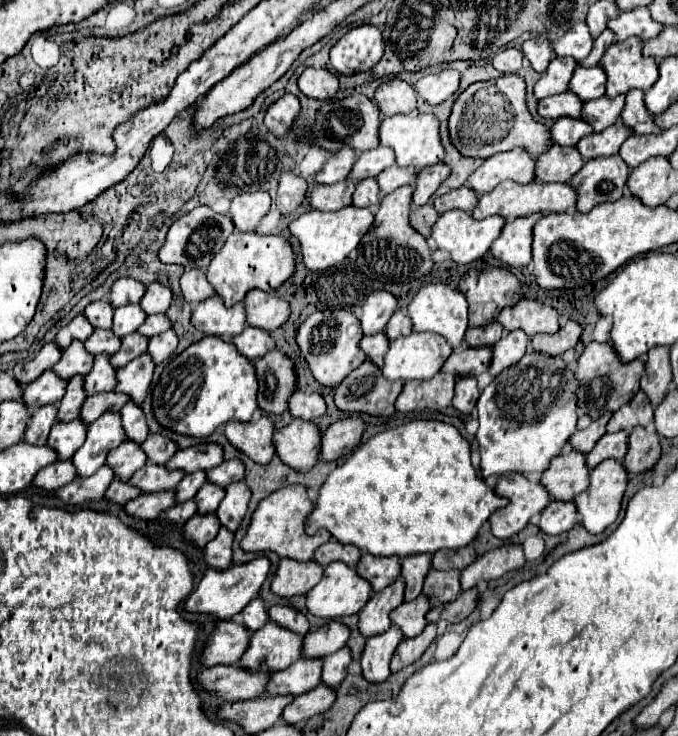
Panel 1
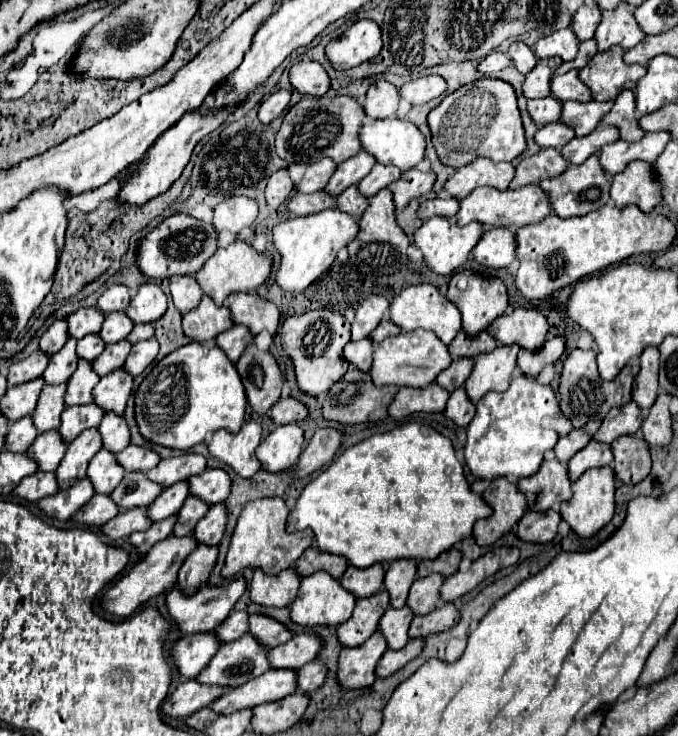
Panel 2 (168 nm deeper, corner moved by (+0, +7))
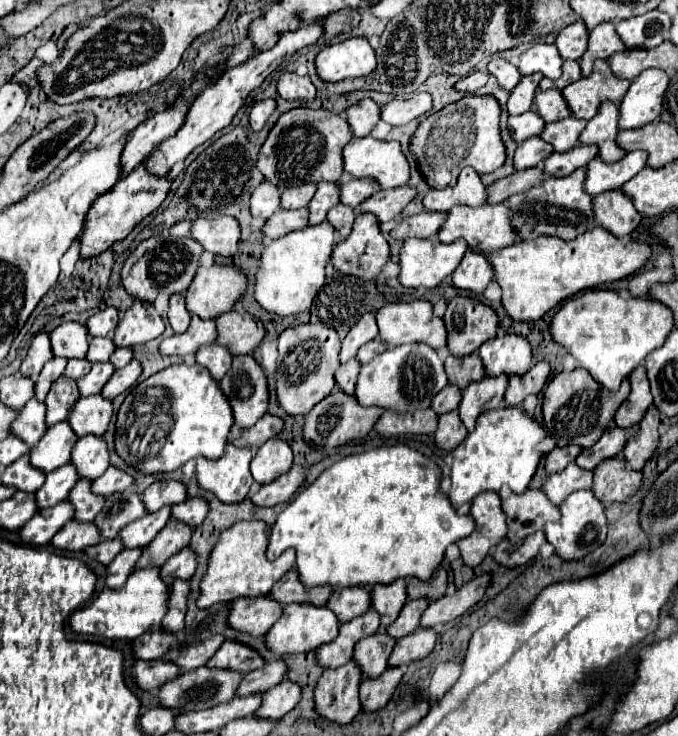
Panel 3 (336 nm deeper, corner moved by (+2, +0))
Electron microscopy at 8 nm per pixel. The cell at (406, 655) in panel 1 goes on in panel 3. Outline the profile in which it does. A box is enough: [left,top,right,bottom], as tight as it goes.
[360,668,402,710]

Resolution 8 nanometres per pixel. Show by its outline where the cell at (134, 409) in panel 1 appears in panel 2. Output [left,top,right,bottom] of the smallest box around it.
[98,413,130,451]

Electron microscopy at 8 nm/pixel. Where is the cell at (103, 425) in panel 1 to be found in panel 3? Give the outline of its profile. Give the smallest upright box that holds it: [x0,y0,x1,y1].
[36,462,80,508]

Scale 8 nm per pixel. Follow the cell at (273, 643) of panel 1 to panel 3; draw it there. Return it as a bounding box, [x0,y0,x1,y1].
[160,666,242,712]

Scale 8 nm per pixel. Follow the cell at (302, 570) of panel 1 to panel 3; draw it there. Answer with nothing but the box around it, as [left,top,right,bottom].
[228,594,282,636]

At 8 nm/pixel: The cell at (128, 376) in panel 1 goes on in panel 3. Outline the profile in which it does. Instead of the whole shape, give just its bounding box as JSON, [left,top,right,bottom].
[68,394,112,438]

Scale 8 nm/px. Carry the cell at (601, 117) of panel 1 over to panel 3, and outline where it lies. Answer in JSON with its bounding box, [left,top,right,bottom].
[540,116,588,152]

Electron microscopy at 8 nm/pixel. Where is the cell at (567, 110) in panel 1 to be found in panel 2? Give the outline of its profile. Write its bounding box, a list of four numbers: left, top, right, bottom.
[528,97,562,127]

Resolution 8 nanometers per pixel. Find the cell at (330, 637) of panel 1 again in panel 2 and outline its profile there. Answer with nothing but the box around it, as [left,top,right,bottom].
[268,633,322,669]

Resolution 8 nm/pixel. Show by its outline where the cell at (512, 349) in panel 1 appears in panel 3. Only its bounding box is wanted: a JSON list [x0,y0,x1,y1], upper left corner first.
[458,374,508,432]

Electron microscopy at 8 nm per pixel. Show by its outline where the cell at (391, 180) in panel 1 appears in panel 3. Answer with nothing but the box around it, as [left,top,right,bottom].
[340,178,378,208]

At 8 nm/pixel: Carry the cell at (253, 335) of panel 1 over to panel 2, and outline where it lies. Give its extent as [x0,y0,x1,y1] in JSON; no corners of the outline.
[216,325,254,363]

